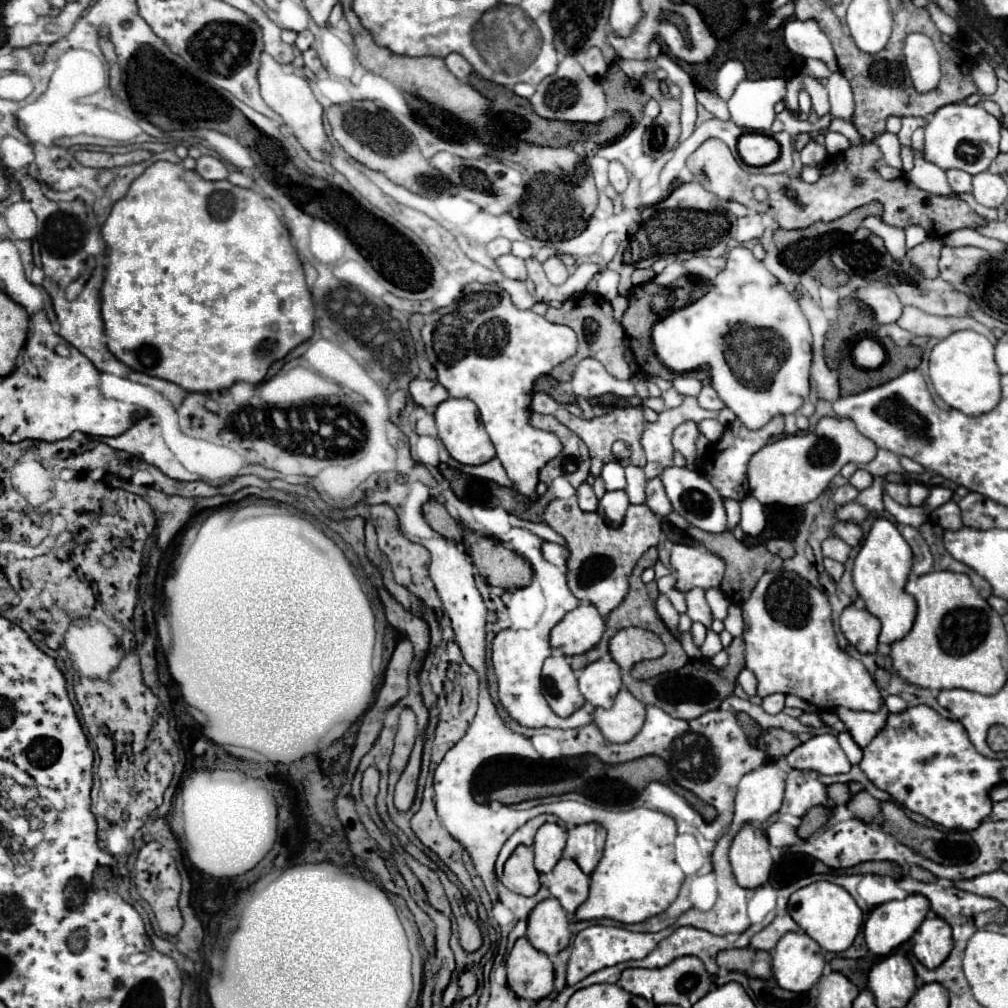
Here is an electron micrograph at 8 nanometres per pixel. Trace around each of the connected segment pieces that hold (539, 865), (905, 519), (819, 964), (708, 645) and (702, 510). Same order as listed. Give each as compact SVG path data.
M544 823L533 842L534 865L540 873L550 873L554 865L560 861L562 851L566 847L566 831L556 823Z
M884 493L884 507L886 507L886 511L890 511L894 515L894 519L898 523L910 525L910 527L920 527L920 521L924 521L924 517L930 515L930 511L926 507L904 507L904 505L898 505L886 493Z
M786 933L772 951L772 971L782 989L804 993L824 971L822 949L806 933Z
M708 631L708 637L706 637L706 641L704 641L704 645L700 647L700 651L702 651L702 655L704 657L712 657L712 655L716 655L718 651L722 651L722 645L720 645L720 637L716 635L716 633L712 633L712 631Z
M666 467L660 479L674 511L680 513L690 525L708 533L726 531L726 509L722 505L722 499L716 493L716 489L712 489L712 485L704 481L704 477L698 471L692 471L688 467Z

